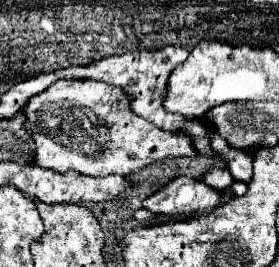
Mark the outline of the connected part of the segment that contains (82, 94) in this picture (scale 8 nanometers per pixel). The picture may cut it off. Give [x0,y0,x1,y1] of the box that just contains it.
[23,79,195,177]

